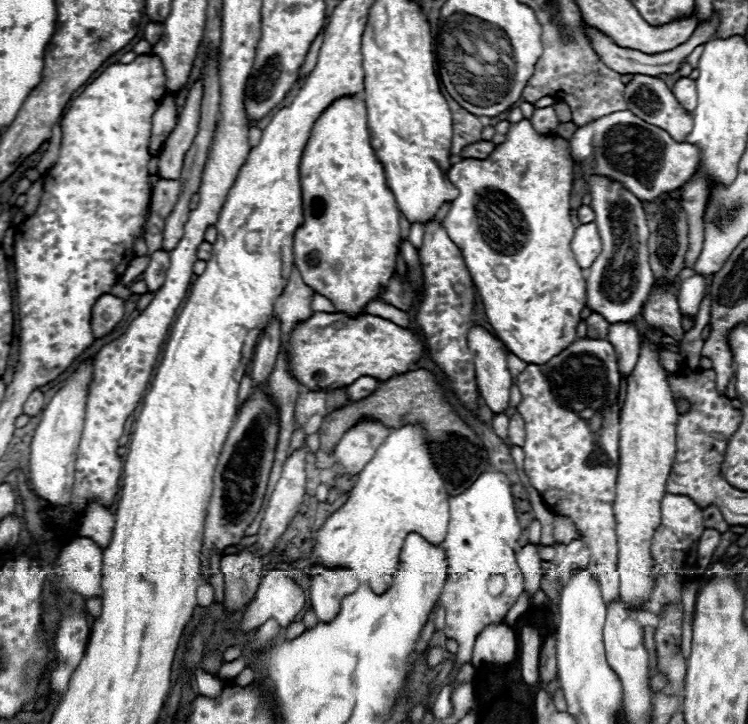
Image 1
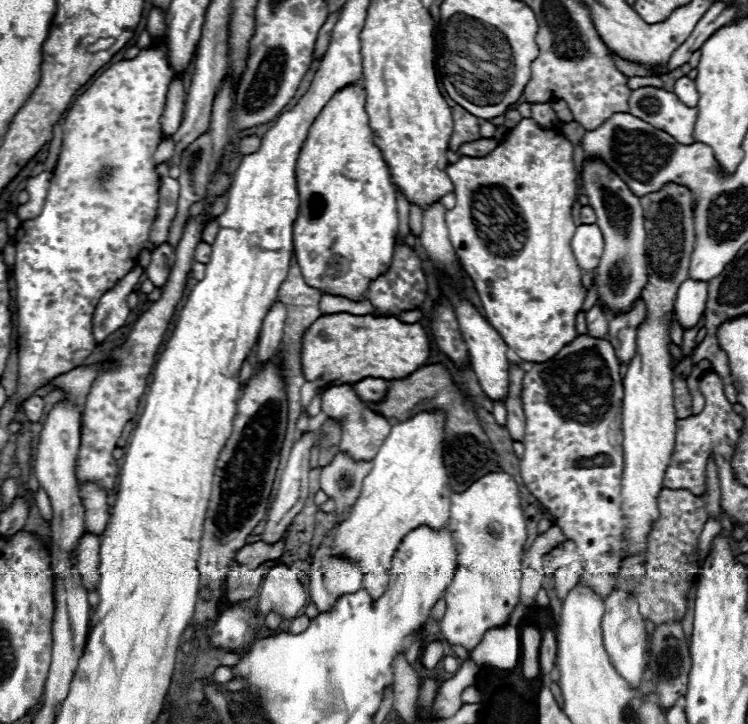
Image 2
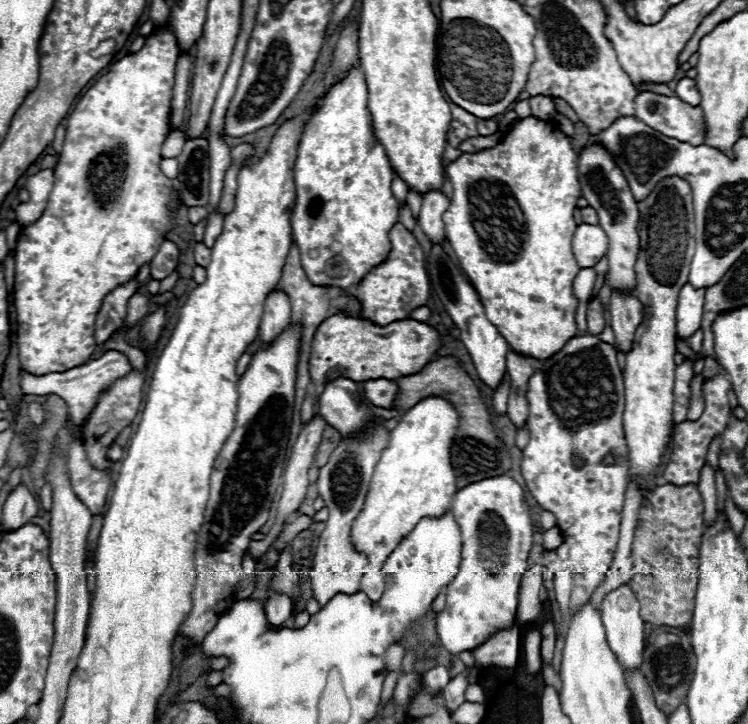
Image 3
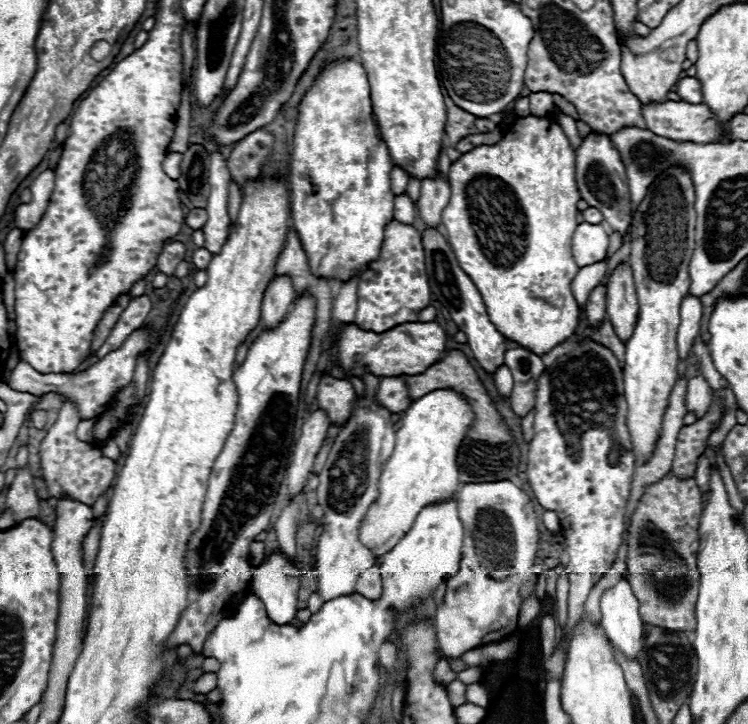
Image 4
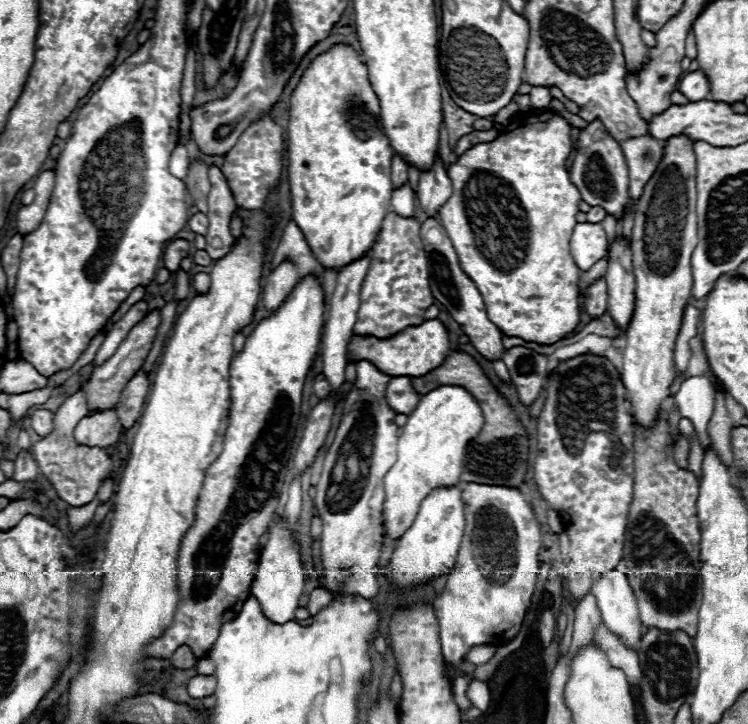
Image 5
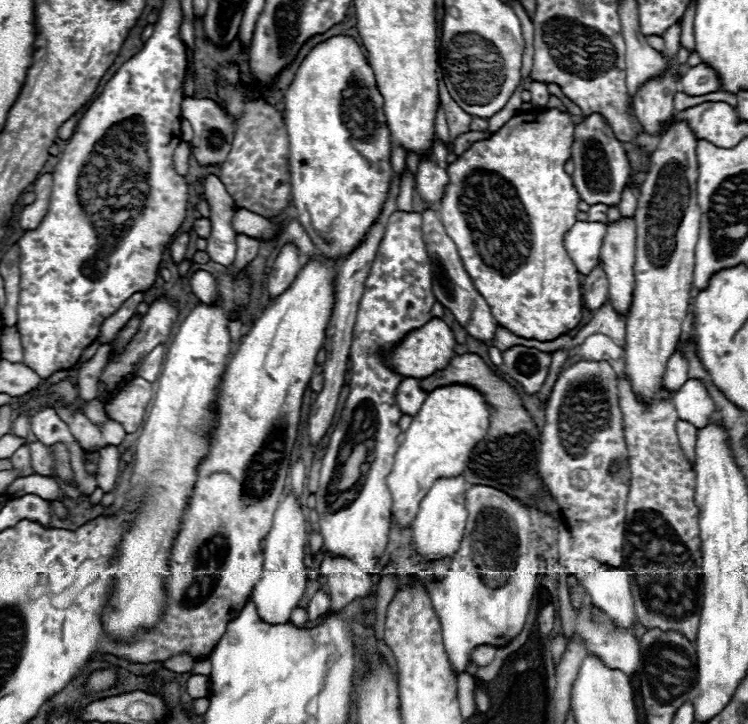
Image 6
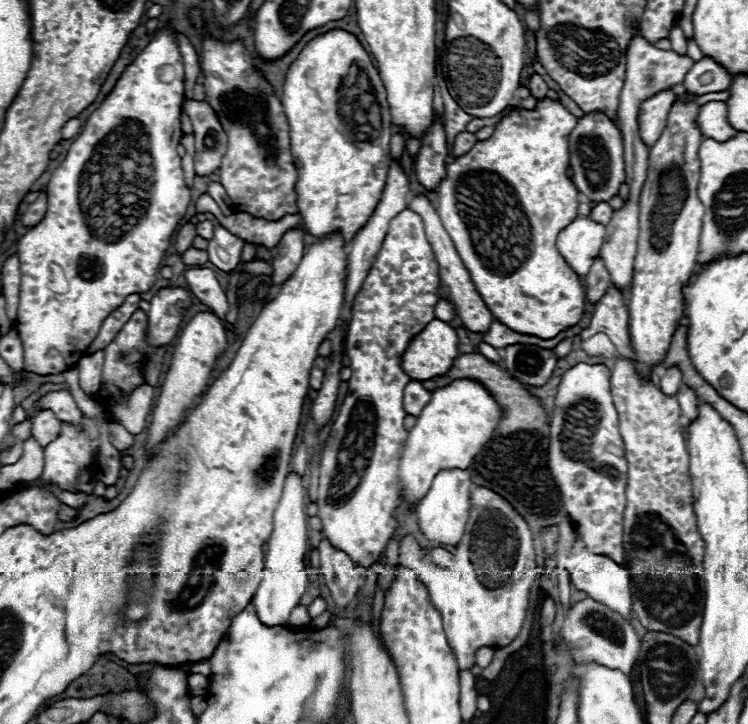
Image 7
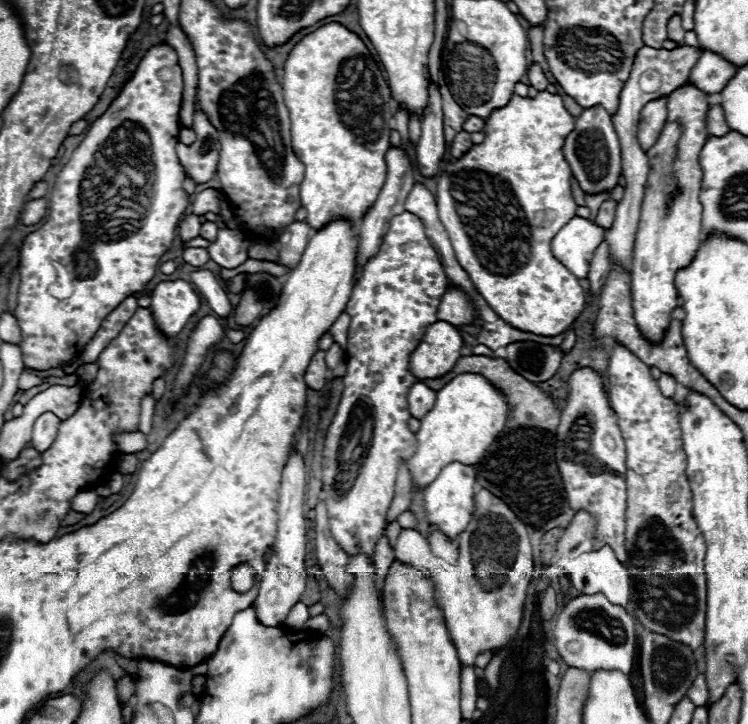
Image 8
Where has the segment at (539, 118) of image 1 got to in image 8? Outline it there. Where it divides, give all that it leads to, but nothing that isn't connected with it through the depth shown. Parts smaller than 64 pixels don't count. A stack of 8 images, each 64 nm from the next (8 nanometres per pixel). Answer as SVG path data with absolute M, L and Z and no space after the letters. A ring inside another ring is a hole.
M534 64L534 66L530 68L528 80L530 80L530 86L534 86L538 92L546 90L546 86L548 86L548 80L546 80L546 76L544 76L544 72L542 72L542 68L540 68L538 64Z

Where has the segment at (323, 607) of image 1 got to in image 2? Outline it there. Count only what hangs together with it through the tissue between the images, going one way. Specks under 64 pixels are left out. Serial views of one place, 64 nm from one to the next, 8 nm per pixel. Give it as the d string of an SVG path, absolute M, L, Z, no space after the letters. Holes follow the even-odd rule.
M326 536L310 564L310 598L318 612L330 612L338 596L354 594L362 588L362 572L356 564L330 558L330 538Z

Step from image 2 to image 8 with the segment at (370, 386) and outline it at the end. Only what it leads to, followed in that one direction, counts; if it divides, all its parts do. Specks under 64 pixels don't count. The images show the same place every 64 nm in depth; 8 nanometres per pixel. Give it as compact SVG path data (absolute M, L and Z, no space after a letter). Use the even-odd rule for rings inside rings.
M416 382L412 384L412 388L408 390L408 410L414 418L422 418L432 406L434 406L434 400L436 400L436 392L430 390L428 386L424 386L422 382Z

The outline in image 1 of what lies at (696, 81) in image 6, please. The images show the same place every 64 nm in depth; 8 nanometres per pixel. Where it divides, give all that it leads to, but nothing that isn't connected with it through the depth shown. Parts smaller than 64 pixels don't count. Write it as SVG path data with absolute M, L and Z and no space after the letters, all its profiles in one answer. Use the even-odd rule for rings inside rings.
M680 78L680 80L674 84L672 92L674 92L676 100L680 102L680 106L682 106L684 110L692 112L692 110L696 108L696 84L694 84L694 80L690 80L690 78Z

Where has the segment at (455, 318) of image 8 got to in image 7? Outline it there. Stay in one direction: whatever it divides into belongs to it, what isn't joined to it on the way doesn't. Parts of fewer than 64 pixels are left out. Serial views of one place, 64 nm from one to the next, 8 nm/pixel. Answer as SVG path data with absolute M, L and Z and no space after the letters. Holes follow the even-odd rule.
M438 300L436 308L434 308L434 314L436 314L438 320L444 320L444 322L448 322L448 320L452 320L456 316L454 308L448 302L444 302L444 300Z

